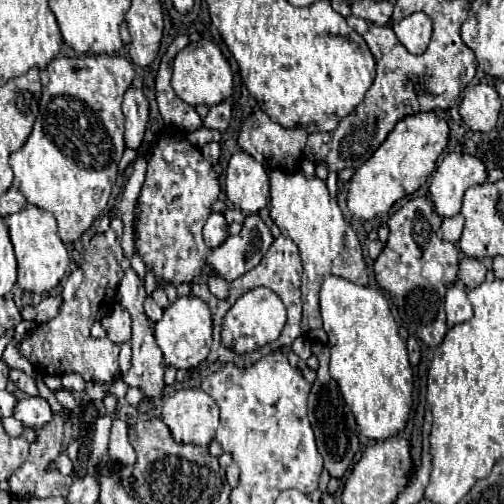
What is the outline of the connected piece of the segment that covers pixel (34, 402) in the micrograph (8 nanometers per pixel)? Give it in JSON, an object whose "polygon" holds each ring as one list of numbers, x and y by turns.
{"polygon":[[27,397,17,403,15,407,15,417,25,423,25,427,39,429,47,425,53,419,53,411,49,403,43,397]]}

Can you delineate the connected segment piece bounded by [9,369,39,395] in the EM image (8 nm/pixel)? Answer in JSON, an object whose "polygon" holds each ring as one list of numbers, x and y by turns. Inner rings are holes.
{"polygon":[[11,369,11,371,9,371,9,379,11,379,11,381,15,383,15,387,21,389,23,393,27,393,27,395,39,395,35,381,33,381,29,375,25,375,23,371]]}

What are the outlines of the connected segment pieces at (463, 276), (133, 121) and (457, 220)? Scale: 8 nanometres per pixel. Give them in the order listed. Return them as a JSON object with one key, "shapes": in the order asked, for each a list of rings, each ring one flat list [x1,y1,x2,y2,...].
{"shapes":[[[463,257,459,261,459,279,465,283,467,289,475,289,485,281,485,265,479,259,473,257]],[[129,87,123,99,123,113,125,113,125,143,131,149,139,149,145,133,145,125,149,121,149,103,141,89]],[[457,213,453,217,445,217,443,223,441,223,441,229,439,229,439,237,443,241,449,241,449,243,459,243,461,239,461,231,463,231,463,215]]]}

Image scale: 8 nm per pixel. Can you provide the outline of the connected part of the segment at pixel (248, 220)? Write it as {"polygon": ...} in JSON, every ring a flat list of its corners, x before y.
{"polygon":[[259,213,247,215,243,221,243,229,239,235,229,235,223,245,211,251,207,263,213,271,217,271,227,281,233,281,253,269,269,245,273,243,273,235]]}

